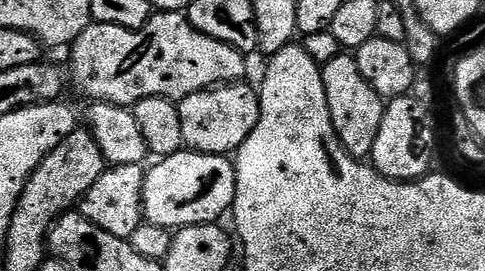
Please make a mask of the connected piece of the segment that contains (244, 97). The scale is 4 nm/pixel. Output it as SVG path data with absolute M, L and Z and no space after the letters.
M249 82L219 84L216 88L204 88L183 98L177 104L177 109L179 122L183 122L185 148L223 156L236 153L251 130L255 130L261 113L261 97L258 89L254 85L252 88Z

